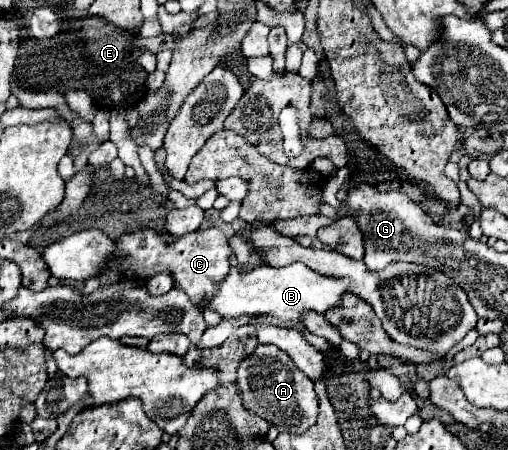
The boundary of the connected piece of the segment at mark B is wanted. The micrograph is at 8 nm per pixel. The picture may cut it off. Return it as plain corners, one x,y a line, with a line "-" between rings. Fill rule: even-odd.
292,263
288,267
270,267
258,265
254,269
246,269
242,265
230,267
224,281
218,285
216,293
202,301
202,307
216,311
222,319
234,319
240,315
248,317
276,317
280,321
300,323
308,313
328,313
342,301
342,295
348,293
350,279
334,279
320,275
306,267
304,263

